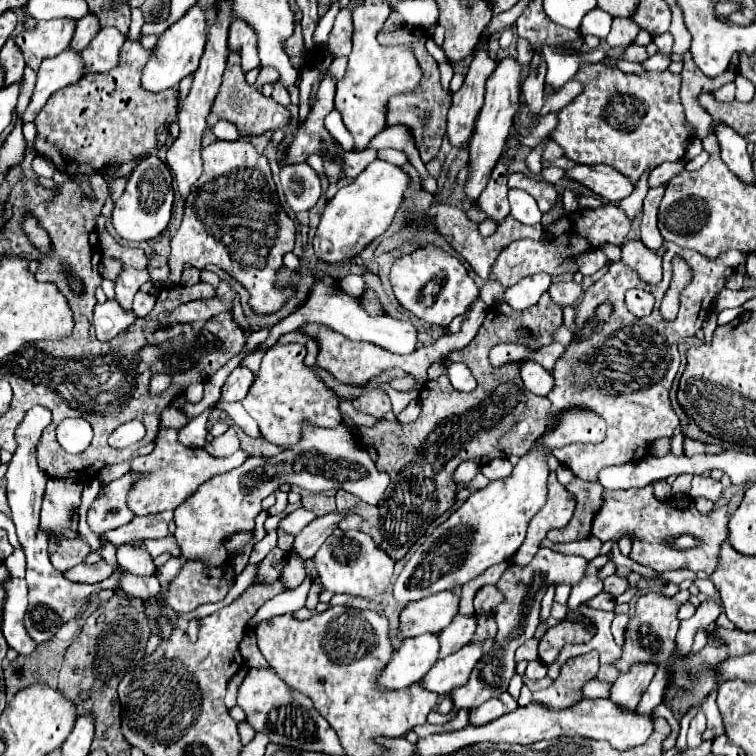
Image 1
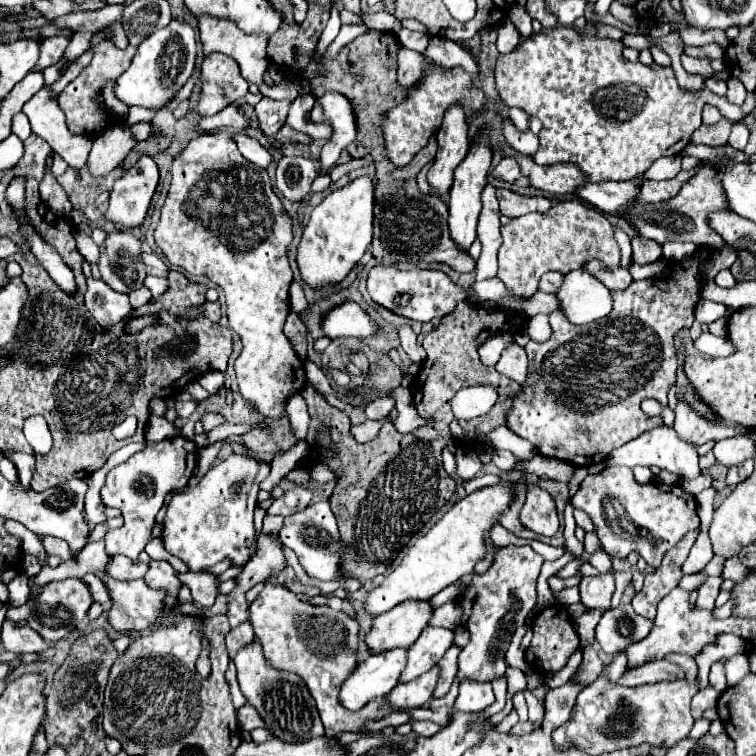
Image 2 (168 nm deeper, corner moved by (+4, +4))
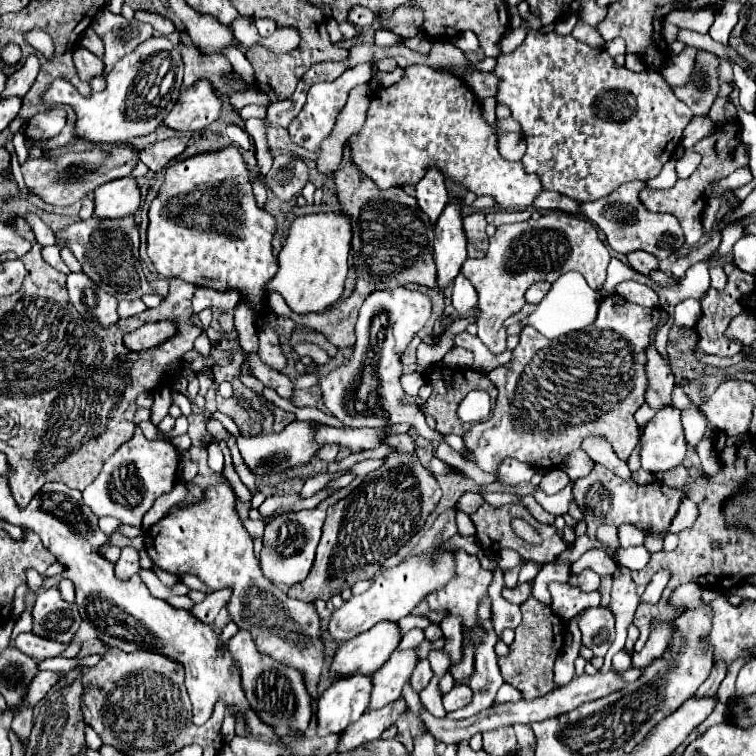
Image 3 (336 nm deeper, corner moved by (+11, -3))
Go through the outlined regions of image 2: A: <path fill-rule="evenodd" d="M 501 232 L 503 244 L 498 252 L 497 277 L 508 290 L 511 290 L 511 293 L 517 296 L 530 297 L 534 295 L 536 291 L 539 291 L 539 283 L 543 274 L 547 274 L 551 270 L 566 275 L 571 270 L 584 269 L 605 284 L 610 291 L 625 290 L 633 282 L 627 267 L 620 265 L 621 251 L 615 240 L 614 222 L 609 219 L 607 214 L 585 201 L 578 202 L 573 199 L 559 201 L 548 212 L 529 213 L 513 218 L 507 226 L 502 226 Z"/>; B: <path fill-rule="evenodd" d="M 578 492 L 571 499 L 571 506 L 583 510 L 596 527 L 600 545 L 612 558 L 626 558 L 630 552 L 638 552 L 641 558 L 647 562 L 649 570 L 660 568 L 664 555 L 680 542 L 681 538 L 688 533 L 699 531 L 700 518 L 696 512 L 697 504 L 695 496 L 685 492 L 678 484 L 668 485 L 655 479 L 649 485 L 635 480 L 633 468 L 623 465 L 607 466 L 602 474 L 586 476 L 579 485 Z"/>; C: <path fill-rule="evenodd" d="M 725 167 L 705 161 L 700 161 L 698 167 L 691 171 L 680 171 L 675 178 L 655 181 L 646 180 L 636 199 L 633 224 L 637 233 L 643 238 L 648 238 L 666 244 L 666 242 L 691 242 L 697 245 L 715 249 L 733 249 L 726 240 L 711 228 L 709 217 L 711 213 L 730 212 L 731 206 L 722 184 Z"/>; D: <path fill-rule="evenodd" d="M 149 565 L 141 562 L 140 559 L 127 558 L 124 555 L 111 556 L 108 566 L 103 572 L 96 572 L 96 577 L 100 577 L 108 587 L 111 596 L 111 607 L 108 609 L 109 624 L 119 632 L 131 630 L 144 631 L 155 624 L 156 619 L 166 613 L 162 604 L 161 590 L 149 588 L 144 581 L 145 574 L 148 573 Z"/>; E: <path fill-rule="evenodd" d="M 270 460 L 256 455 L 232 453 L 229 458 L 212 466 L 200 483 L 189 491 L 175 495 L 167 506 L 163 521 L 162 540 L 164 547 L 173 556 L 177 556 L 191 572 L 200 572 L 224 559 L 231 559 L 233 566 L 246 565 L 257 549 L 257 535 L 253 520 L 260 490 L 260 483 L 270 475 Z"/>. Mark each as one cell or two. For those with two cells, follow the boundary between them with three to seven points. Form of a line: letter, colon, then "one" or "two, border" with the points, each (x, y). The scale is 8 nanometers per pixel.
A: two, border (619, 265), (607, 266), (598, 258), (593, 258), (587, 261), (582, 266), (583, 268)
B: one
C: two, border (706, 162), (671, 197), (657, 202), (636, 204)
D: two, border (103, 572), (109, 577), (124, 581), (138, 578), (143, 579)
E: one

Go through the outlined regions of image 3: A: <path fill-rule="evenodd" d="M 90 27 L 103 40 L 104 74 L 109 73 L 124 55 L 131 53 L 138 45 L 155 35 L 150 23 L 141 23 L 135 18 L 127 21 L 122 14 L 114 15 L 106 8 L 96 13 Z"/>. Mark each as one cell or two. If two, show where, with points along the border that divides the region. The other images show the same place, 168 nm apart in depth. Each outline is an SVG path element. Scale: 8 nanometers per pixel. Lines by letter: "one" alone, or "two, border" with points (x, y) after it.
A: one

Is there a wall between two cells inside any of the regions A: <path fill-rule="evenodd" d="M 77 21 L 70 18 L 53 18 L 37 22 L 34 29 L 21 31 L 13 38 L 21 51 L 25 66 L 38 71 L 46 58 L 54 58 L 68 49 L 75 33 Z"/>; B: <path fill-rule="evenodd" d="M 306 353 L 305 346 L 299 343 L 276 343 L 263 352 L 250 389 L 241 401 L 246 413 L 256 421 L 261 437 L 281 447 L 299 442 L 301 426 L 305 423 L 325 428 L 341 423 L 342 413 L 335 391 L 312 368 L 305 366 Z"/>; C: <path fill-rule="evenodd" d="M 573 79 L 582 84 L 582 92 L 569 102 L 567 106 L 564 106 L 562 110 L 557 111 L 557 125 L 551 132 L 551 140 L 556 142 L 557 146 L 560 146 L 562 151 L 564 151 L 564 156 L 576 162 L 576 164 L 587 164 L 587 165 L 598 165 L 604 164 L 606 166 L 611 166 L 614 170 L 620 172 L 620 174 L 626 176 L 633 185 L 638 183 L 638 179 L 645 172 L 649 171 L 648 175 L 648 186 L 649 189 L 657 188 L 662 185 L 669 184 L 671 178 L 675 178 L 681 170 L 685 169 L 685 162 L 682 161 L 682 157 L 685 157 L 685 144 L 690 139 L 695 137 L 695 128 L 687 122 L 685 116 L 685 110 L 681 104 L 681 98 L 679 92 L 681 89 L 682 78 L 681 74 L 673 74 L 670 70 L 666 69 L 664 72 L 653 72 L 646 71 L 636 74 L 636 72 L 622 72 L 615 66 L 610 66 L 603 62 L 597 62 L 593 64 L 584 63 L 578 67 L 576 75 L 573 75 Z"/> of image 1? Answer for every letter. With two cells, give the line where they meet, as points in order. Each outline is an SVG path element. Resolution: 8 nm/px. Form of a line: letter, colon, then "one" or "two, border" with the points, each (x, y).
A: one
B: one
C: two, border (681, 161), (664, 161), (649, 171)

